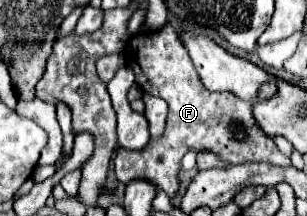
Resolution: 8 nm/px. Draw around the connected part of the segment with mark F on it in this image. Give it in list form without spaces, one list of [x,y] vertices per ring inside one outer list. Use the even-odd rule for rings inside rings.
[[[166,23],[162,29],[150,35],[134,35],[128,41],[126,49],[128,65],[136,73],[136,83],[142,87],[144,93],[152,93],[168,103],[168,123],[164,137],[156,141],[148,141],[148,145],[140,151],[124,151],[118,149],[118,155],[114,159],[116,177],[124,185],[128,185],[134,179],[148,179],[156,185],[158,191],[164,191],[168,199],[174,199],[178,195],[180,187],[180,167],[182,157],[190,149],[196,153],[210,151],[216,153],[224,163],[248,163],[248,161],[266,161],[272,165],[290,165],[288,155],[280,153],[274,141],[256,125],[252,117],[252,103],[242,101],[234,97],[232,93],[212,93],[208,91],[194,65],[188,57],[188,51],[184,49],[182,41],[178,39],[176,31],[170,23]],[[234,123],[236,131],[244,135],[244,139],[238,139],[234,135]]]

